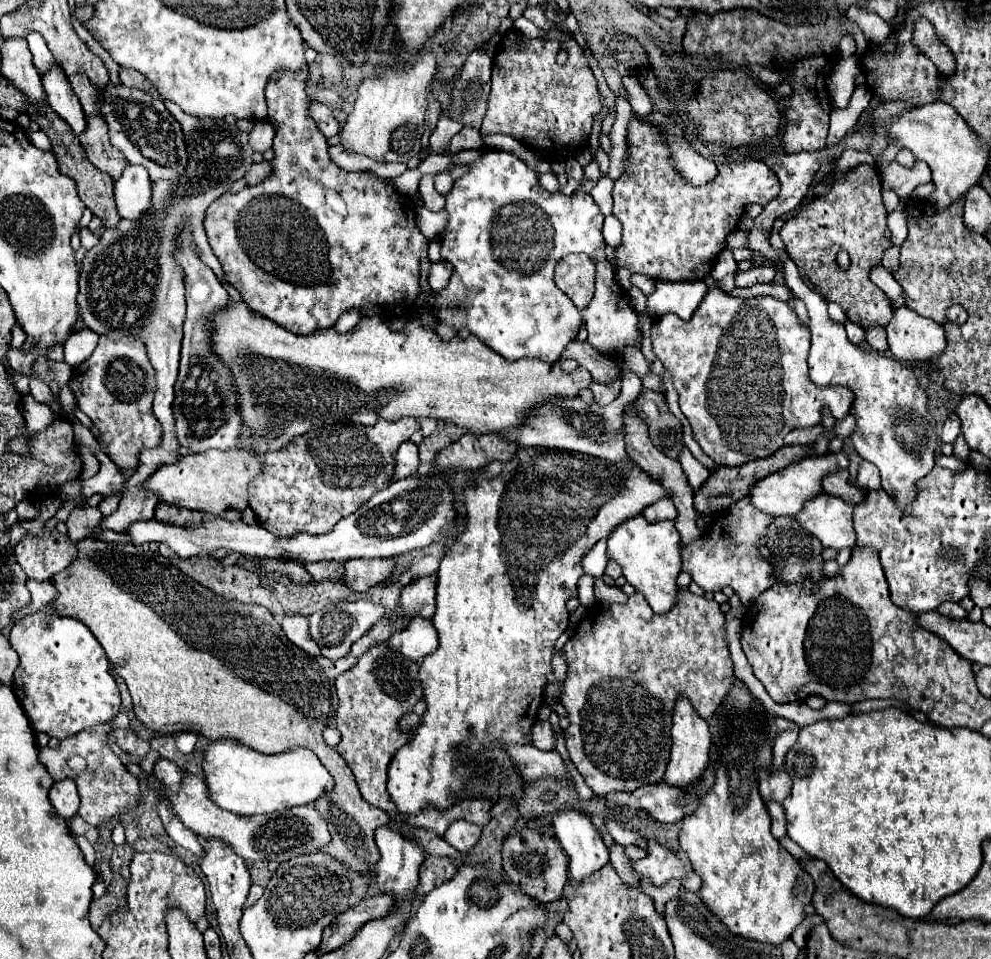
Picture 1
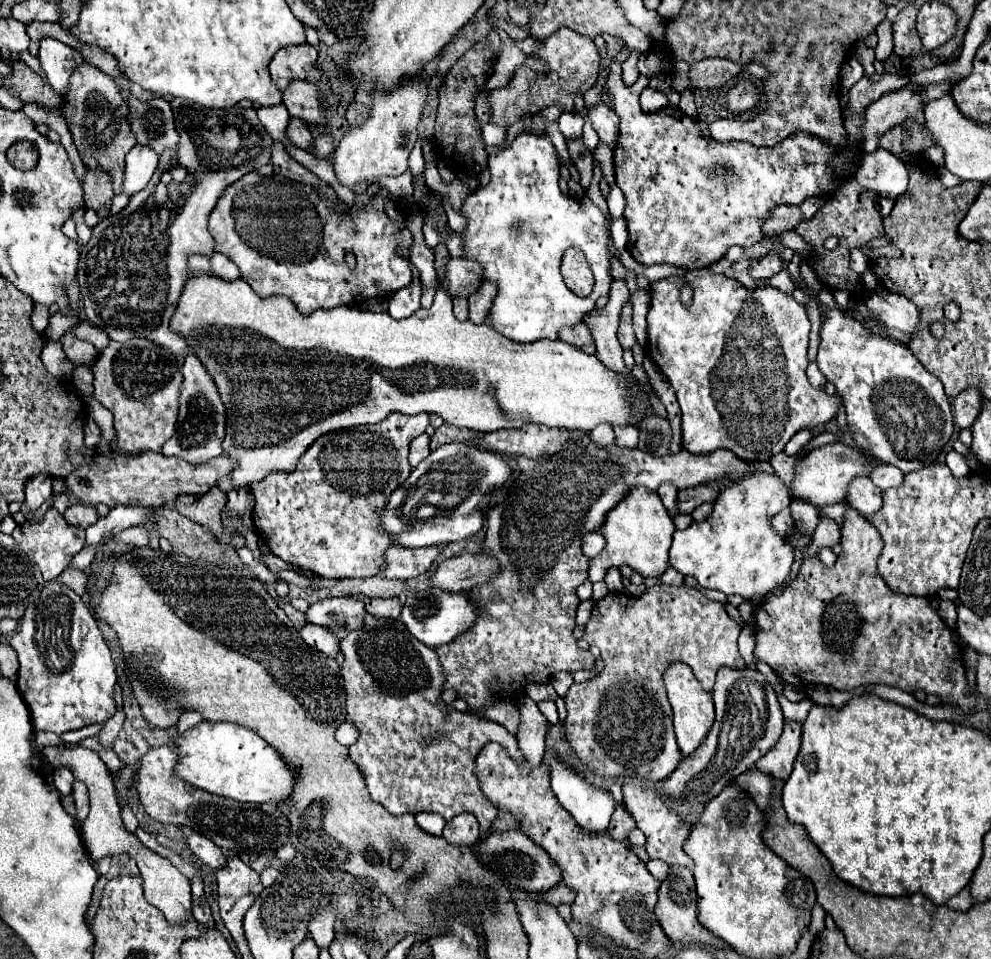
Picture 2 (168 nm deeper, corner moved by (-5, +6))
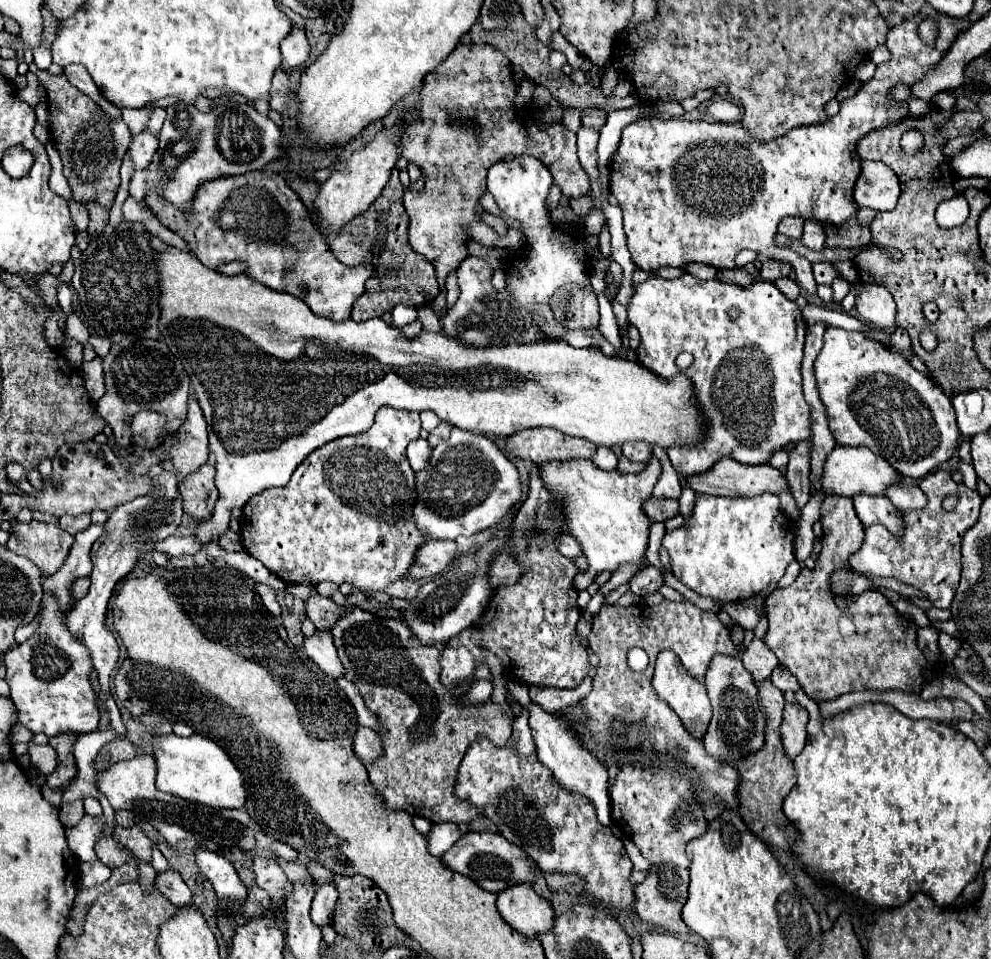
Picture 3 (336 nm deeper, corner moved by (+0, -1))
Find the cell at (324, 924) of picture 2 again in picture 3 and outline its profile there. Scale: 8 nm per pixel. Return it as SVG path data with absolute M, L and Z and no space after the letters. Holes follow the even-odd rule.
M331 884L321 886L315 892L313 906L311 906L313 924L317 924L319 928L323 928L325 924L331 924L331 916L333 916L333 910L335 910L335 900L337 900L337 890Z

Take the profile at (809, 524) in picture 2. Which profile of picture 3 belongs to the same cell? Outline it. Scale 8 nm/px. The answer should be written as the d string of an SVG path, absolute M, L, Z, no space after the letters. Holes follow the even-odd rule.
M803 440L799 442L791 454L789 454L789 464L787 464L787 484L789 490L797 502L797 508L801 510L807 500L809 500L809 474L811 474L811 442Z

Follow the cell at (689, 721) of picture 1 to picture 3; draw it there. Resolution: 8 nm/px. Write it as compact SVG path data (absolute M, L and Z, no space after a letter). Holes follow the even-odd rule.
M665 650L657 656L657 664L655 664L655 676L653 676L653 688L657 692L657 696L661 700L665 700L669 704L671 710L675 710L675 714L679 716L679 720L683 722L685 730L701 740L707 732L707 724L711 720L711 704L709 704L709 698L707 698L707 690L705 690L705 684L695 680L693 676L687 676L687 670L679 664L679 658Z

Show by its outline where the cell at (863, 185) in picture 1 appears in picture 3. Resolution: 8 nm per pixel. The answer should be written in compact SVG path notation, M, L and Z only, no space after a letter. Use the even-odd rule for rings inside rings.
M851 216L845 224L825 224L825 246L827 248L863 248L871 244L869 226L861 226L857 216Z

